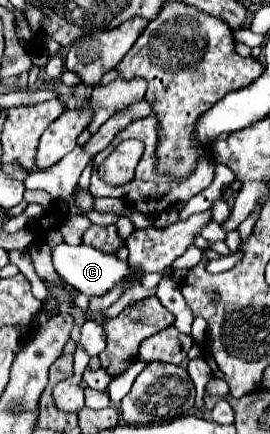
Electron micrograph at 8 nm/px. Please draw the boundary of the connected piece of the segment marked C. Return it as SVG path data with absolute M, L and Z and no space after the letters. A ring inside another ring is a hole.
M58 244L52 252L52 266L58 272L62 280L66 280L70 286L80 290L86 296L98 296L108 292L112 286L124 286L128 280L132 280L132 272L128 268L128 262L122 262L118 256L108 256L92 246L70 246L70 244Z

